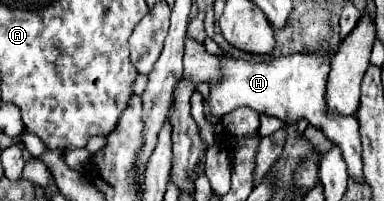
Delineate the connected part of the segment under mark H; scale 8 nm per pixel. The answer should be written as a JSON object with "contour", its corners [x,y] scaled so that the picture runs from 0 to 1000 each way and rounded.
{"contour":[[[599,269],[568,279],[573,299],[573,408],[547,408],[542,478],[526,488],[531,567],[557,567],[578,587],[583,567],[604,557],[620,527],[651,527],[667,557],[693,557],[729,597],[781,597],[797,587],[807,617],[839,637],[854,697],[875,706],[891,736],[896,796],[906,816],[906,876],[922,905],[948,915],[948,806],[943,806],[943,716],[938,716],[938,627],[927,587],[896,587],[880,567],[849,557],[844,507],[844,438],[859,289],[839,289],[828,269],[760,269],[740,289],[719,289],[708,308],[641,308],[620,299]]]}

